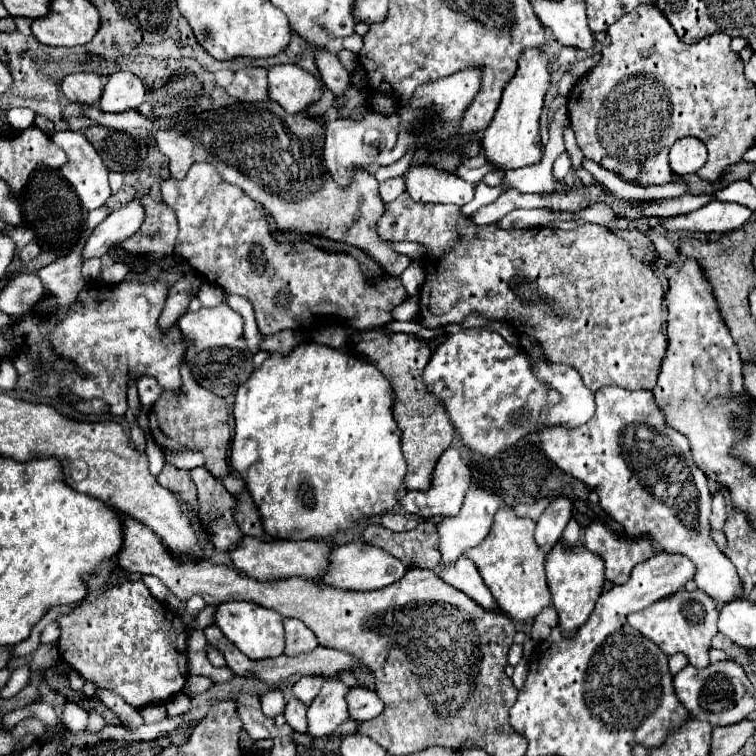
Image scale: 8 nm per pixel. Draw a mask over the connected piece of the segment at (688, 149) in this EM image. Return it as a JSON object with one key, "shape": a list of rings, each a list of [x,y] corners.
{"shape":[[[682,137],[672,145],[668,159],[676,175],[696,173],[706,163],[706,147],[700,139]]]}

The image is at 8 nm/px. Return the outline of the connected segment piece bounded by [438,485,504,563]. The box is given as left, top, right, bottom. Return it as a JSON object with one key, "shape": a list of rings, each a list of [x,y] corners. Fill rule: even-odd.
{"shape":[[[472,485],[466,493],[464,505],[460,509],[460,513],[456,517],[448,517],[438,525],[438,533],[440,533],[440,553],[442,553],[442,563],[452,563],[458,559],[458,555],[462,555],[468,547],[478,545],[492,529],[494,523],[494,515],[498,513],[498,509],[504,505],[502,497],[498,493],[494,493],[488,487],[482,485]]]}

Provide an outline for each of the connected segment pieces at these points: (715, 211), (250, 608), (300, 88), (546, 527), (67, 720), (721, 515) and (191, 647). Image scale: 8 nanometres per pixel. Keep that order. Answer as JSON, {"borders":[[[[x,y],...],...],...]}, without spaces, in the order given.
{"borders":[[[[712,201],[706,207],[692,211],[688,215],[678,215],[664,221],[664,227],[670,231],[718,231],[728,233],[742,227],[752,217],[752,211],[740,203],[722,203]]],[[[230,601],[230,603],[220,603],[216,607],[214,623],[220,627],[220,631],[226,635],[226,639],[232,645],[236,645],[250,659],[278,657],[284,651],[282,617],[276,611],[270,611],[266,607],[246,603],[246,601]]],[[[286,63],[286,65],[274,65],[268,69],[268,97],[278,101],[282,105],[282,109],[288,113],[300,113],[306,107],[310,107],[312,103],[316,103],[318,87],[320,87],[320,81],[298,65]]],[[[556,497],[536,523],[536,541],[548,553],[552,545],[562,537],[564,527],[572,517],[572,503],[568,497]]],[[[66,701],[62,709],[62,723],[74,733],[82,733],[86,729],[86,711],[74,701]]],[[[716,493],[712,497],[710,525],[712,525],[714,531],[724,531],[724,521],[726,521],[726,503],[724,503],[724,497],[720,493]]],[[[192,629],[188,633],[188,651],[194,653],[194,651],[200,651],[206,647],[206,637],[202,637],[202,631],[198,629]]]]}

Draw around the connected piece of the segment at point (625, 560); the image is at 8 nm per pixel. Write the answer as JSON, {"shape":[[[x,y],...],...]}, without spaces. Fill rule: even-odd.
{"shape":[[[592,523],[590,527],[586,527],[584,545],[606,563],[606,579],[612,583],[626,581],[636,563],[646,561],[654,555],[650,539],[634,541],[612,533],[600,523]]]}

